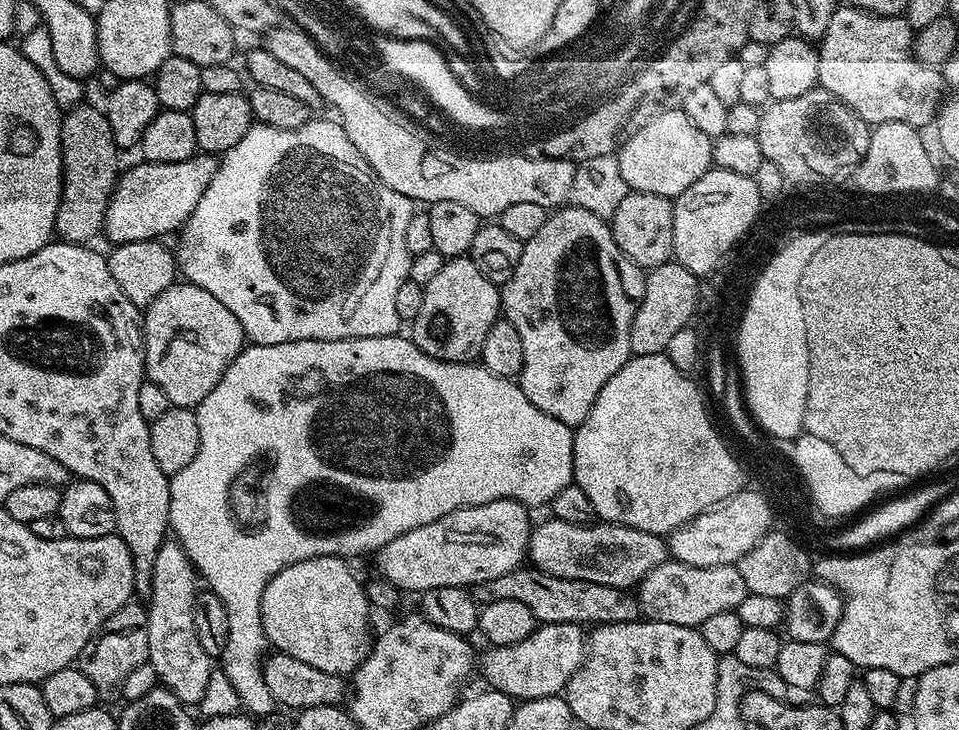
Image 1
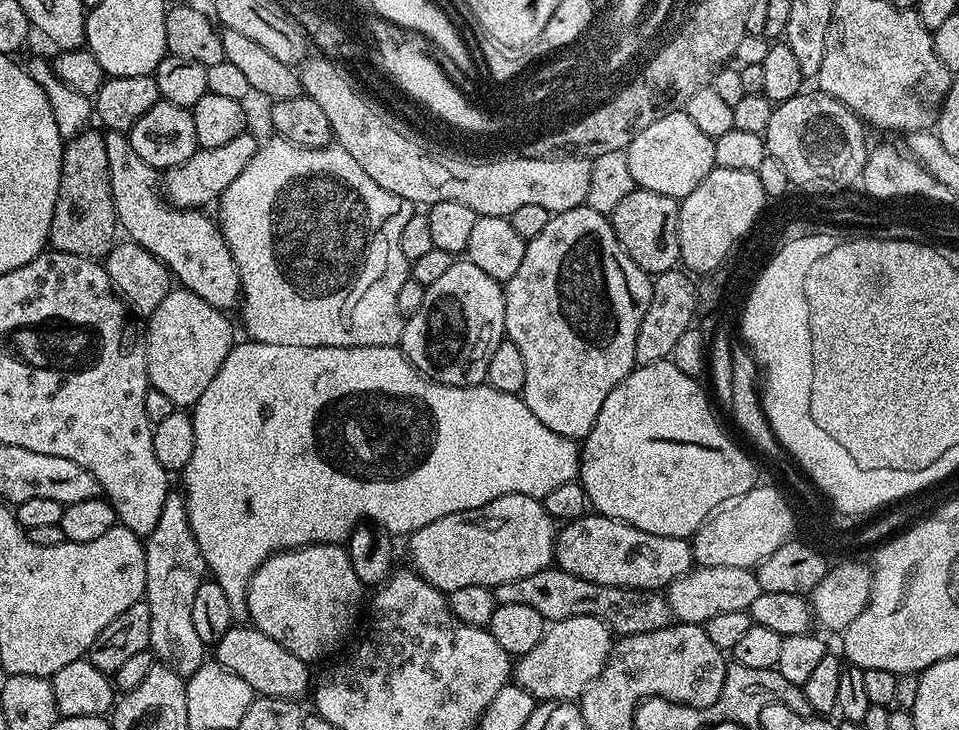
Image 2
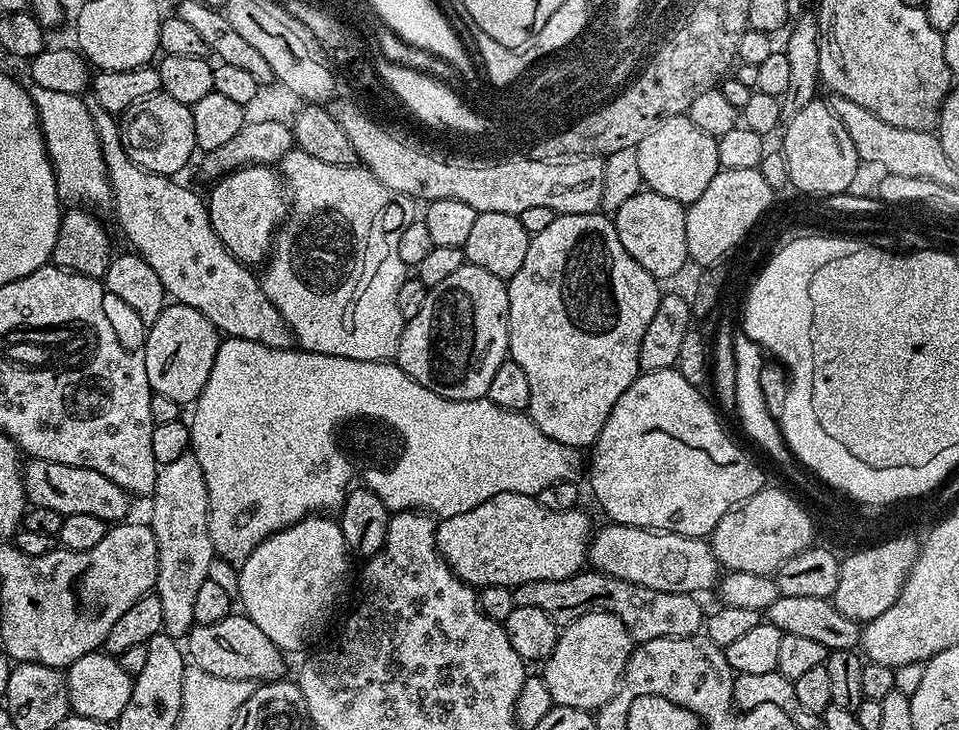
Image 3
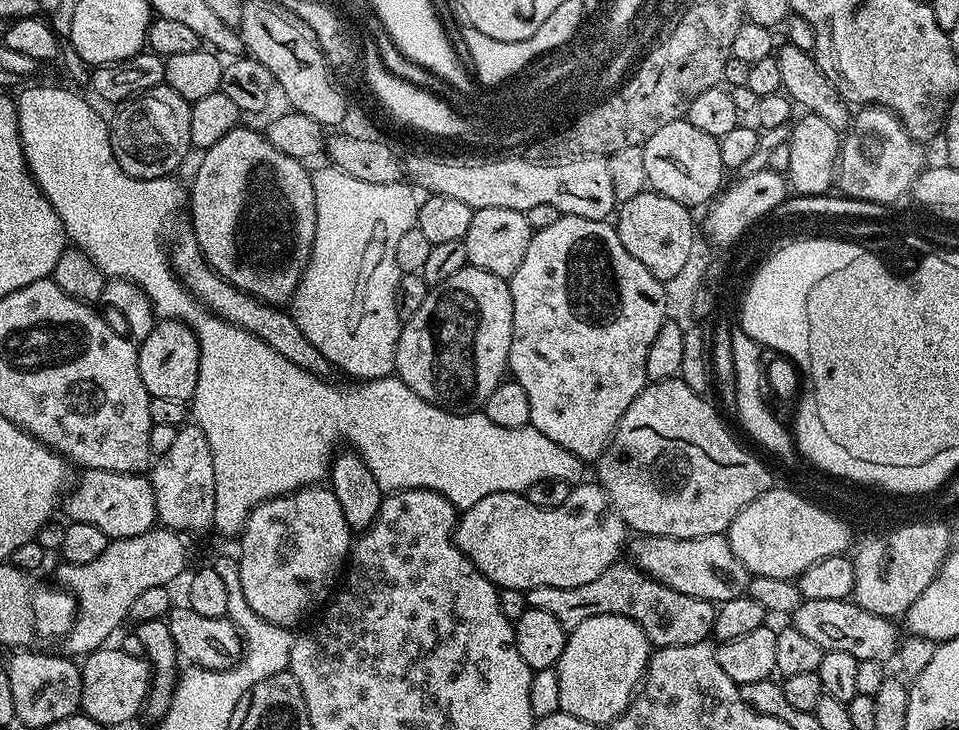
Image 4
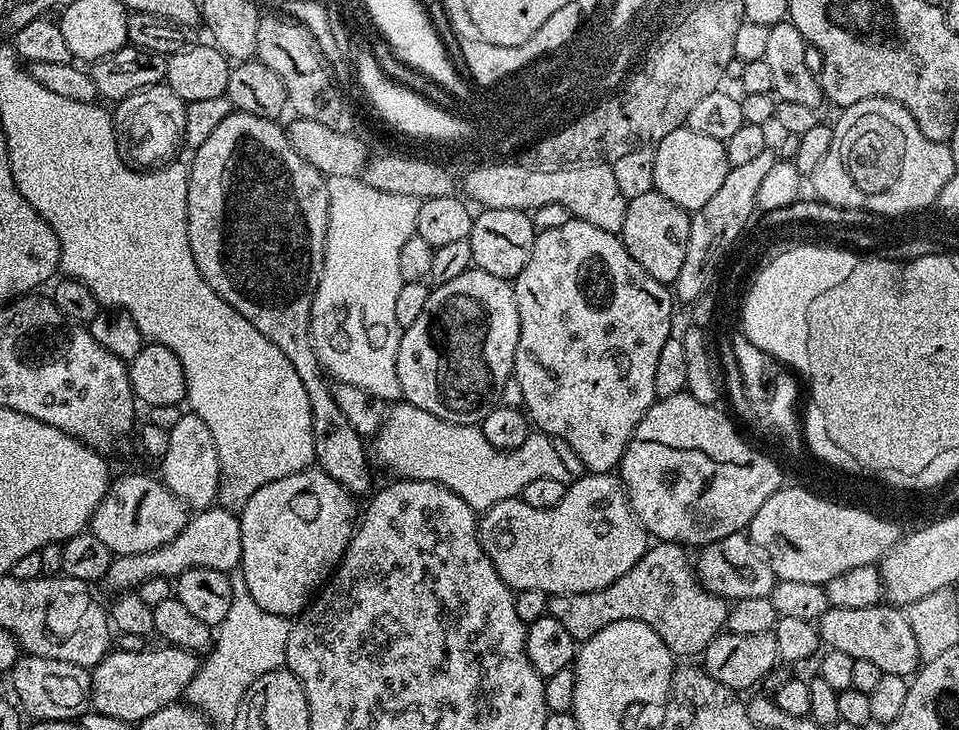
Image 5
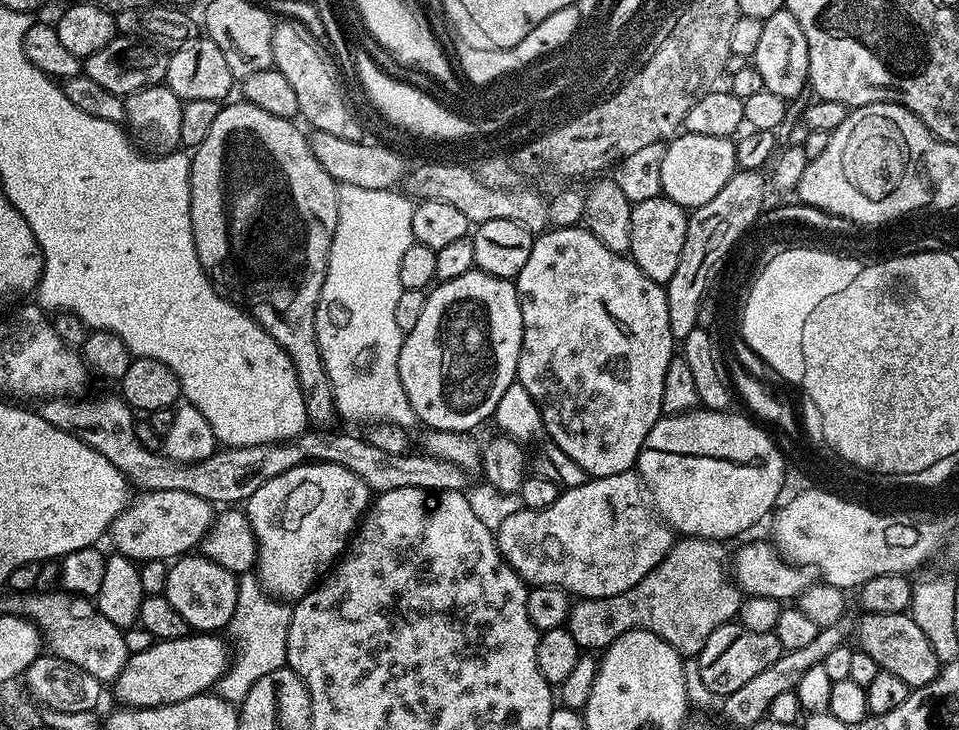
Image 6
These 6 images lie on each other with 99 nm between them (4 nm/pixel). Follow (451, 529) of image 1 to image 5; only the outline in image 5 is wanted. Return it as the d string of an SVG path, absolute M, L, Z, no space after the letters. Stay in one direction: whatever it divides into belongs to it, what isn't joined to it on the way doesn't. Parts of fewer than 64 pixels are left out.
M584 474L581 480L574 480L575 479L565 487L562 502L550 510L534 510L534 506L526 506L524 500L513 498L511 500L503 500L494 506L490 506L479 517L478 531L480 533L480 545L482 546L482 550L486 554L486 558L490 558L494 570L498 570L502 582L506 582L508 587L516 592L534 590L537 588L538 590L548 593L549 597L554 597L561 596L562 594L586 594L594 590L602 590L606 586L610 586L610 582L618 582L618 578L622 578L622 574L626 574L626 570L630 570L644 555L646 555L646 553L648 553L650 537L648 533L644 531L644 527L638 522L638 518L632 513L632 508L628 505L628 495L624 492L624 486L615 475Z

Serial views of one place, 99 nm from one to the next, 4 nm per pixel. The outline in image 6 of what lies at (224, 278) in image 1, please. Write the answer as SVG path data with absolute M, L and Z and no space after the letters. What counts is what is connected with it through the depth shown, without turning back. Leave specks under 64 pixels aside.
M339 185L338 194L338 226L334 230L334 238L328 255L328 269L326 278L322 282L322 290L316 307L316 337L318 350L322 354L322 362L326 366L326 374L330 378L330 386L334 390L334 402L341 421L343 420L374 420L370 422L386 422L405 426L417 423L414 410L406 398L406 390L402 386L402 378L398 374L398 354L402 350L405 333L398 330L398 321L394 318L394 309L401 294L398 282L398 266L402 263L402 254L414 243L412 239L412 209L413 201L407 195L396 190L362 190L362 186Z

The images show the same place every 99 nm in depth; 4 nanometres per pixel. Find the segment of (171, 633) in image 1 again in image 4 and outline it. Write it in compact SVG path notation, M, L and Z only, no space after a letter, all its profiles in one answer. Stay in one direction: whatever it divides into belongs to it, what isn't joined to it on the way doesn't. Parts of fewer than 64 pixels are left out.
M189 422L177 428L170 450L155 457L150 468L150 479L156 503L156 519L163 527L185 534L204 532L207 528L213 527L216 505L214 502L214 454L210 454L210 442L206 442L206 434L202 434L197 424Z

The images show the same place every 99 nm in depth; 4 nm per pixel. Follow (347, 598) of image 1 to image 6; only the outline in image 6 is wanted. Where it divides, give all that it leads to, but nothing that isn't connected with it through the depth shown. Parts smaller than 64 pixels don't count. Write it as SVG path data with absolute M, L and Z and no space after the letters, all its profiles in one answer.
M299 464L286 474L278 474L278 478L270 478L266 486L256 491L254 505L254 531L259 544L261 557L268 556L272 564L284 564L288 560L288 568L264 568L258 572L260 587L273 598L284 602L295 602L304 596L344 555L354 533L370 507L370 489L358 478L358 474L350 474L337 464Z

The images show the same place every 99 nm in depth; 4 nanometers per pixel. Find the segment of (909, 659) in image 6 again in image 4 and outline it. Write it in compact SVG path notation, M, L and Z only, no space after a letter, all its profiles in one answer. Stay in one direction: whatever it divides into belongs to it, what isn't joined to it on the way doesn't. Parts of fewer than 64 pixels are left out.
M801 599L800 604L790 613L791 627L797 628L806 638L818 642L825 652L842 650L846 654L854 654L856 660L891 661L898 651L898 635L891 619L887 616L870 614L870 610L862 610L851 599L821 600Z

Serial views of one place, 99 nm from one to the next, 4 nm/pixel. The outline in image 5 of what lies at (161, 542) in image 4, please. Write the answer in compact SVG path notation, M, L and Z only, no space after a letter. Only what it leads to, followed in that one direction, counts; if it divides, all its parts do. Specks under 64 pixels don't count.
M223 506L197 511L184 525L184 529L170 538L170 542L142 554L116 556L103 583L109 584L113 593L119 594L139 589L140 584L150 578L175 578L191 568L209 568L227 573L237 571L241 567L240 559L244 556L244 532L240 529L240 520L236 516L239 515L235 511Z

